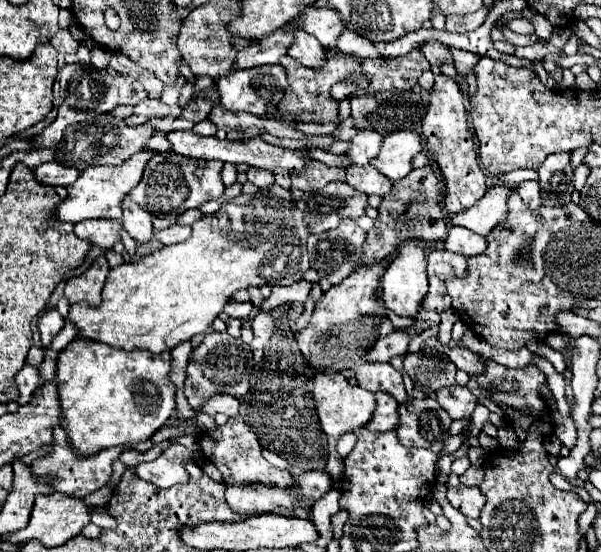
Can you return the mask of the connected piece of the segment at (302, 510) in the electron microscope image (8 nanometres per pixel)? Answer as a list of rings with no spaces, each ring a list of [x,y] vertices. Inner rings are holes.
[[[309,471],[309,473],[301,473],[295,477],[293,485],[287,489],[279,489],[279,487],[253,487],[253,485],[225,485],[225,499],[229,503],[229,507],[239,513],[241,517],[253,517],[253,515],[283,515],[283,517],[303,517],[309,519],[311,517],[311,505],[321,499],[329,489],[333,487],[333,481],[329,477],[329,473],[325,471]]]

